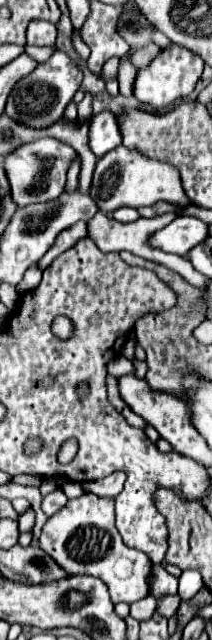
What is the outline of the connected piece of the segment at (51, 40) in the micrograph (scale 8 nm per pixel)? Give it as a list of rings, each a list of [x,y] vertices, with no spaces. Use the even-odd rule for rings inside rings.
[[[31,21],[27,27],[27,45],[55,45],[57,29],[49,21]]]

